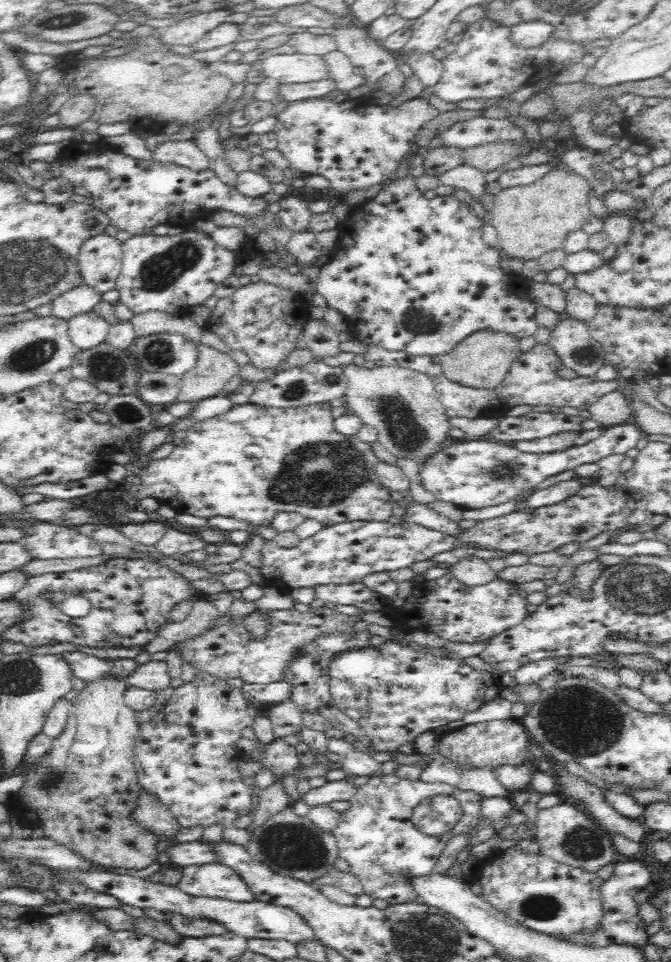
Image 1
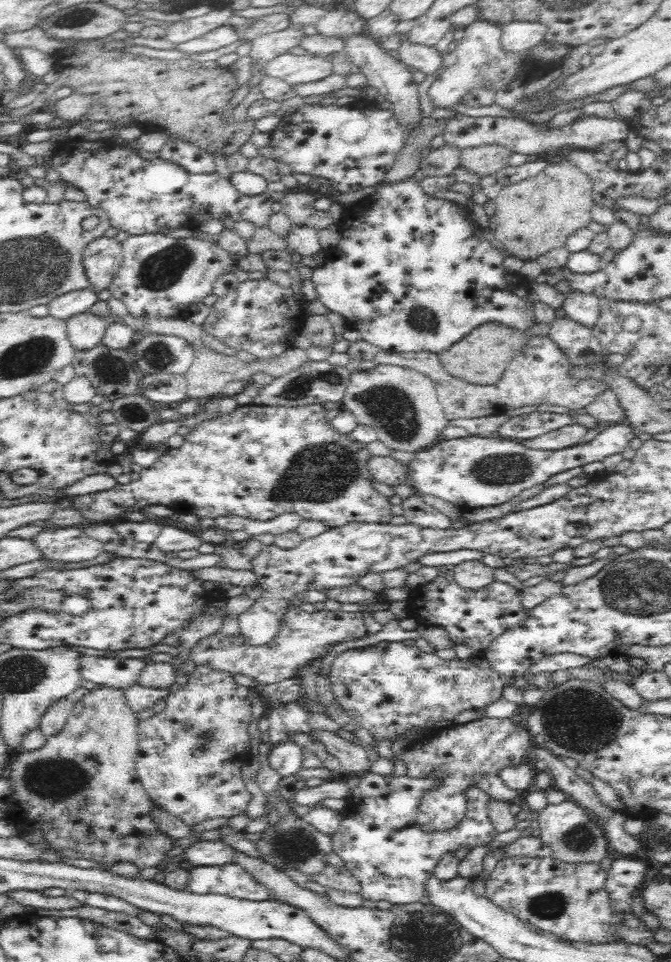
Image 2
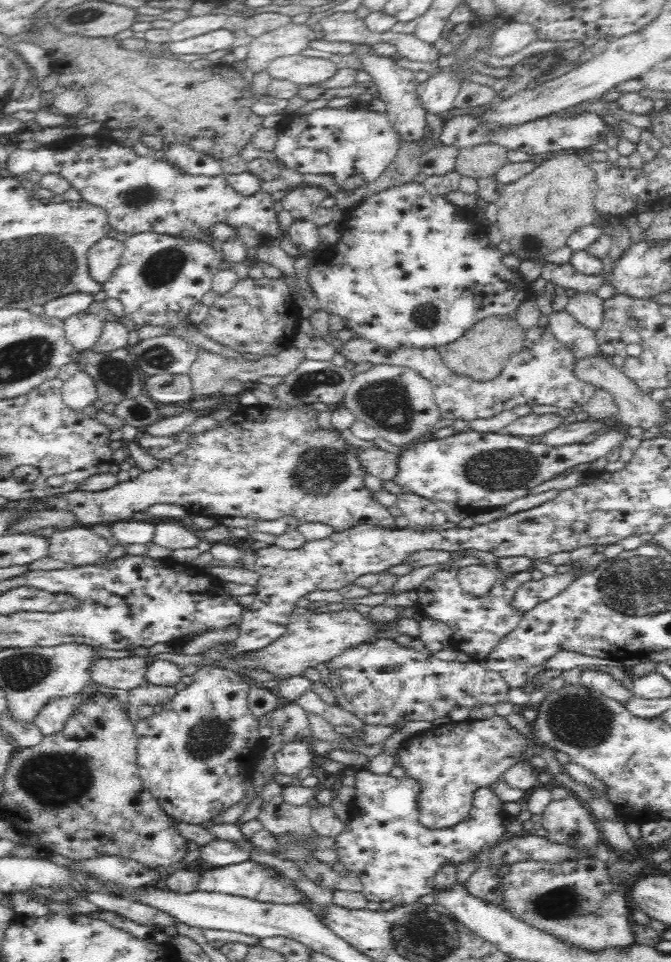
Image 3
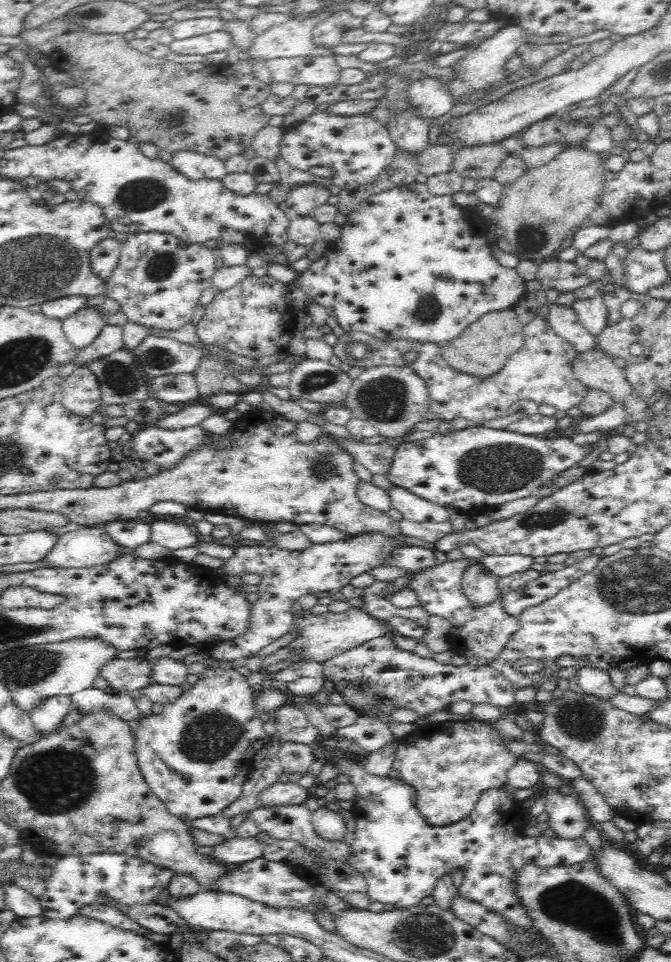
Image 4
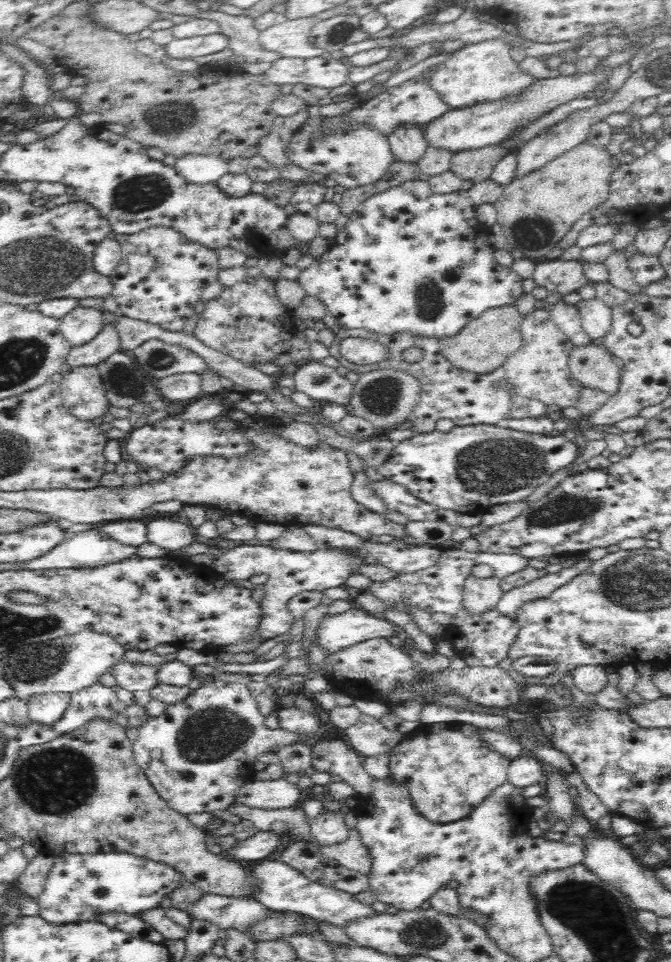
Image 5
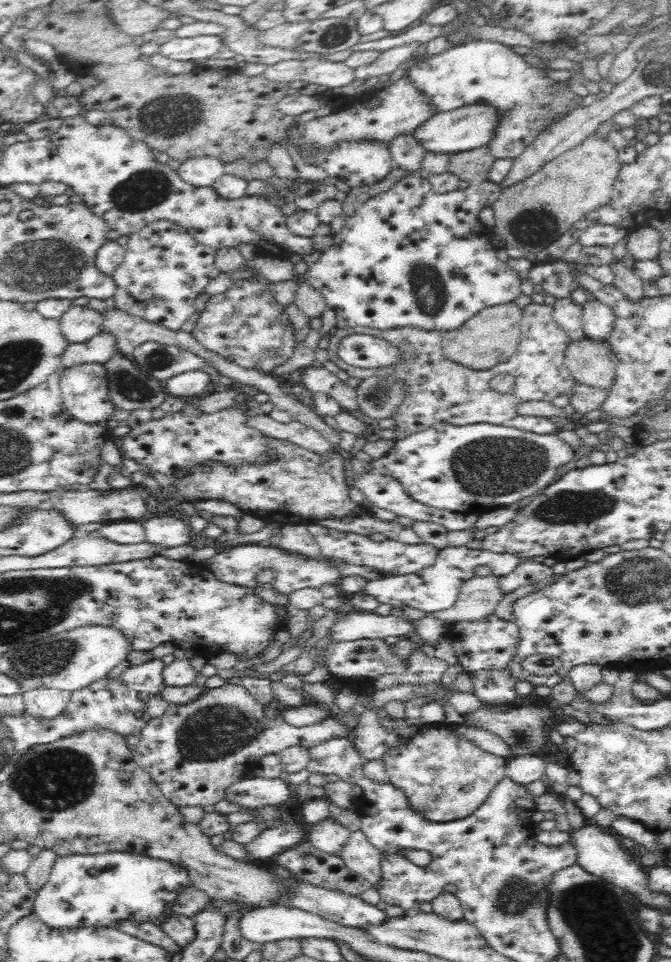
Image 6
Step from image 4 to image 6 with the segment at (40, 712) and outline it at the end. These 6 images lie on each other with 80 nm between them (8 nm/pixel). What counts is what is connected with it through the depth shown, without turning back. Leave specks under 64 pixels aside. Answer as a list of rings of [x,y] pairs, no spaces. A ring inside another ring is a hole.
[[[34,689],[23,694],[25,710],[30,717],[54,720],[60,717],[70,702],[71,693],[58,689]]]

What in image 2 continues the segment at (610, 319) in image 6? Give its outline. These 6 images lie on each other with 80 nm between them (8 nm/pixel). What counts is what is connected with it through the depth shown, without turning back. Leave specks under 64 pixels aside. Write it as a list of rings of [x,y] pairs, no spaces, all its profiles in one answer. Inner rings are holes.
[[[579,291],[566,293],[563,310],[567,317],[590,329],[599,318],[602,300]]]

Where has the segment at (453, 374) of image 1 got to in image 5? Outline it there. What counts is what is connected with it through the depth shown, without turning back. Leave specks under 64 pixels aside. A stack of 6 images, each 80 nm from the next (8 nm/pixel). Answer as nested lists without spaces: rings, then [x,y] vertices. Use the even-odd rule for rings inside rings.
[[[514,305],[488,310],[469,322],[458,335],[440,340],[441,353],[448,362],[462,370],[490,374],[522,346],[522,322],[523,319]]]

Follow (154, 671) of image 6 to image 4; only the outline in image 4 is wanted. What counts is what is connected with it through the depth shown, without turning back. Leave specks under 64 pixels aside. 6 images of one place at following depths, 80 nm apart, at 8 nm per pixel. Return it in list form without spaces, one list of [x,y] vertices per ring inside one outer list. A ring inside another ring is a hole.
[[[142,657],[112,658],[98,672],[113,690],[141,690],[150,684],[151,662]]]

